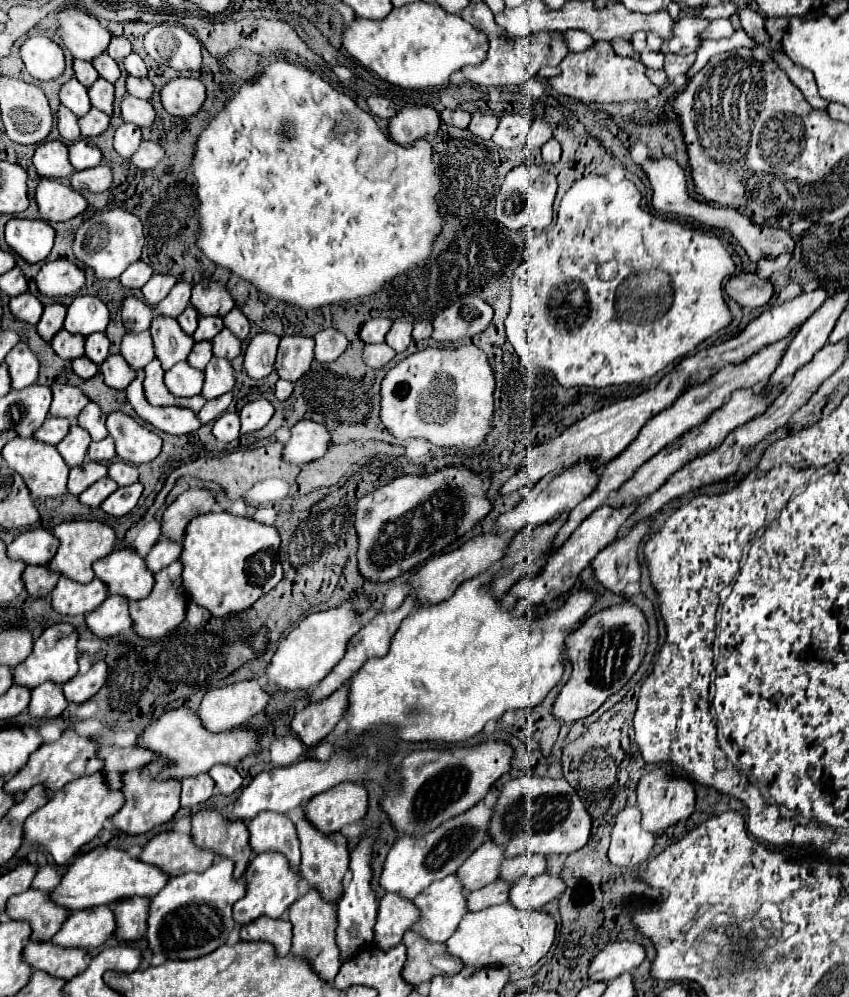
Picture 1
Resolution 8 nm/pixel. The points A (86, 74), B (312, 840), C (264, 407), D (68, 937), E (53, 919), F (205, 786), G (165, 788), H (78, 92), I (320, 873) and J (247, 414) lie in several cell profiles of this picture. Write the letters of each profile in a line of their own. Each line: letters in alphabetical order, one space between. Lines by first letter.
A
B I
C J
D
E
F
G
H

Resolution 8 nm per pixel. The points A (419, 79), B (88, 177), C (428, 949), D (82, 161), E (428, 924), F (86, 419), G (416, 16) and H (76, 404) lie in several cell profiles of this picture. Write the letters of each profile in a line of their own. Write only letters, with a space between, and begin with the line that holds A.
A G
B
C
D
E
F
H

